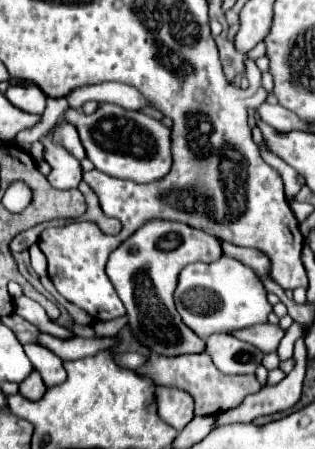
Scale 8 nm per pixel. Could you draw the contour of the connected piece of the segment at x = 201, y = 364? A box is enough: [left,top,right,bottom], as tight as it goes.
[135,352,261,414]

